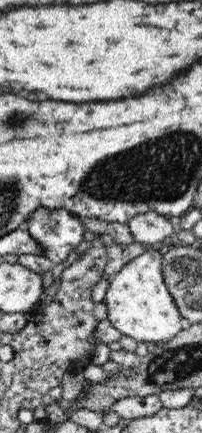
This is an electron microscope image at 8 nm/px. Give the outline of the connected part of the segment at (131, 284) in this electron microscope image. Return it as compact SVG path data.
M156 247L147 248L147 250L131 260L125 265L117 274L111 277L106 297L103 301L108 308L108 319L111 324L120 330L123 335L130 336L140 343L153 342L154 345L162 344L168 340L171 340L178 332L183 330L180 316L180 311L176 305L175 299L170 293L169 287L165 282L162 265L162 254Z

